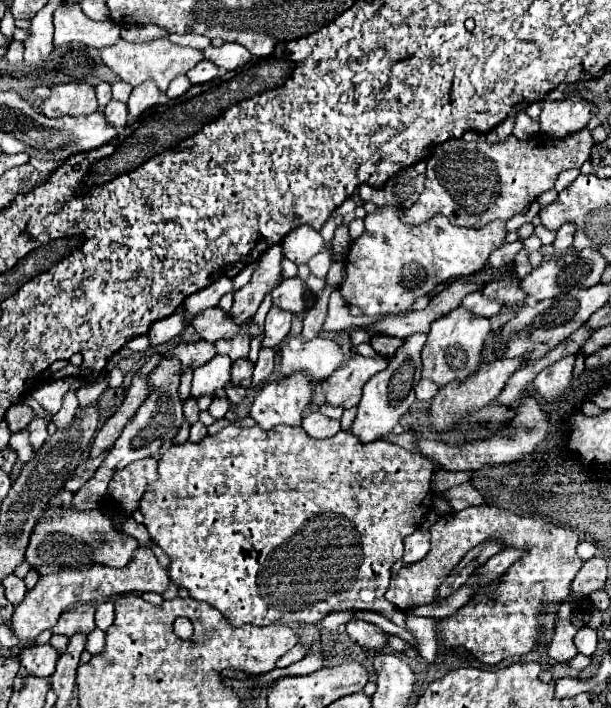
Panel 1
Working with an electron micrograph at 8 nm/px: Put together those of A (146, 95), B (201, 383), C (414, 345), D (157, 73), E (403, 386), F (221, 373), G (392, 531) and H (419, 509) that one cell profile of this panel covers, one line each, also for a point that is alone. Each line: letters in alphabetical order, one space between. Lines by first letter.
A
B F
C E
D
G H

